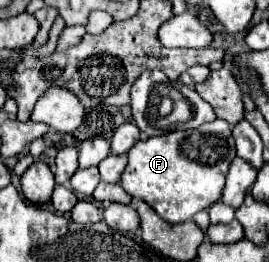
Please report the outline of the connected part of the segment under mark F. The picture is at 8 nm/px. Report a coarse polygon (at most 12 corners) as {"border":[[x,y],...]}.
{"border":[[228,122],[136,142],[120,186],[178,224],[220,200]]}

